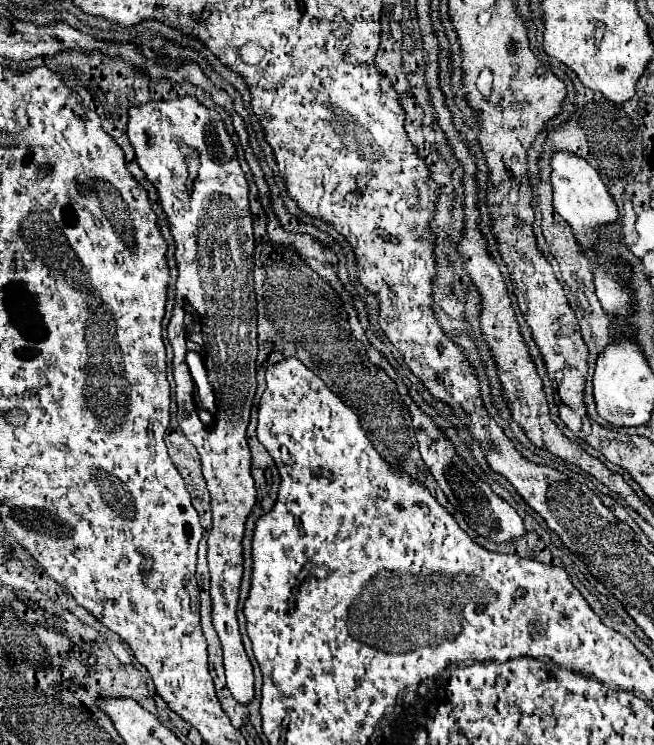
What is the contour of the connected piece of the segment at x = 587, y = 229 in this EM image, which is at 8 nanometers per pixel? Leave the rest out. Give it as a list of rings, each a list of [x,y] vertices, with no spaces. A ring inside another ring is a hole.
[[[557,152],[551,158],[551,182],[553,182],[553,206],[563,216],[563,220],[571,224],[579,248],[585,254],[589,250],[595,250],[599,240],[599,228],[615,224],[619,218],[619,208],[613,196],[609,194],[607,186],[599,178],[597,170],[575,154]]]

